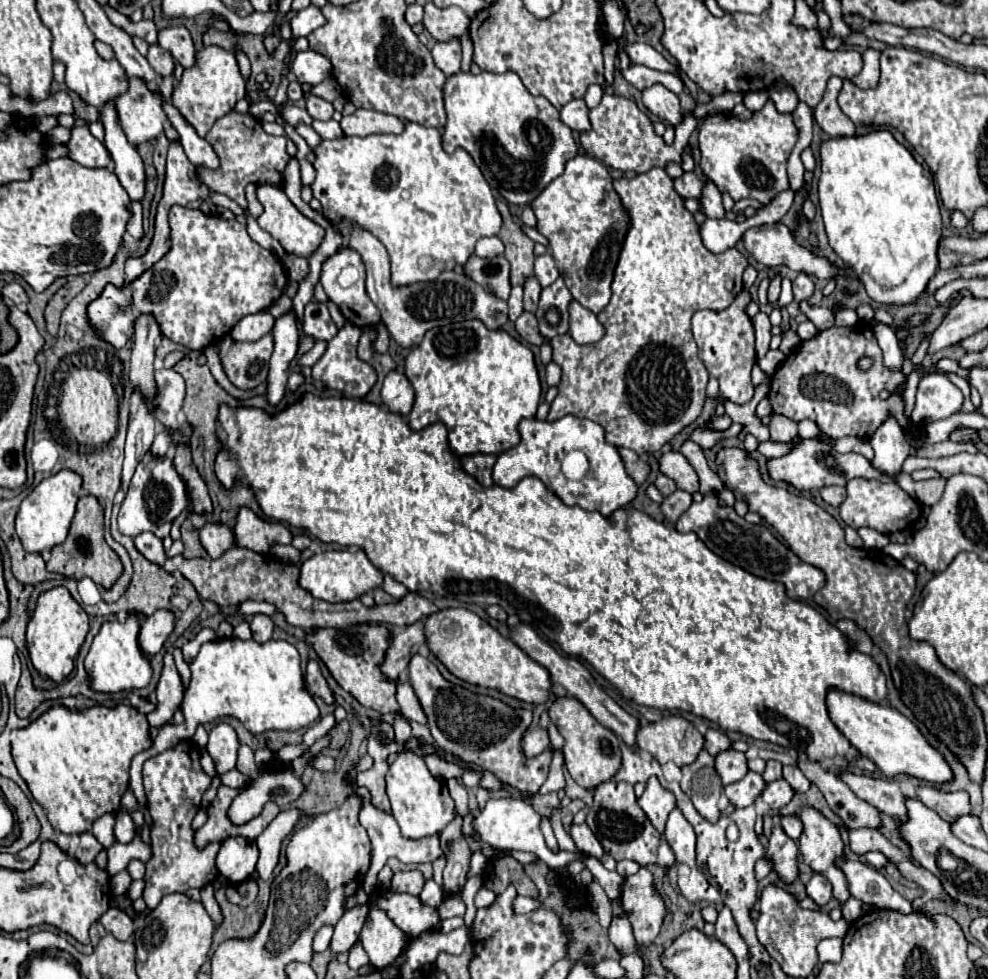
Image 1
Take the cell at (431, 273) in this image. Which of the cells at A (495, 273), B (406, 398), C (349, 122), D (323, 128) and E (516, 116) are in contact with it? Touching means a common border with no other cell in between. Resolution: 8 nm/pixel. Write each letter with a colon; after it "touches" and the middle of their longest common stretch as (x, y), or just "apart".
A: touches (467, 260)
B: apart
C: touches (377, 133)
D: touches (334, 139)
E: touches (471, 159)

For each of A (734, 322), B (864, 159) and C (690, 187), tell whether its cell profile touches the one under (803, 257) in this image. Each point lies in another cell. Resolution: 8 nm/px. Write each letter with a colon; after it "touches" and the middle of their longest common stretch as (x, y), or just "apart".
A: apart
B: touches (850, 267)
C: apart

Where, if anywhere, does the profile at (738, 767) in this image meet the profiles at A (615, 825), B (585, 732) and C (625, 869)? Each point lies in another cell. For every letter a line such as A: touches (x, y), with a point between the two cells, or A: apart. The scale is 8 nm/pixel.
A: apart
B: apart
C: apart

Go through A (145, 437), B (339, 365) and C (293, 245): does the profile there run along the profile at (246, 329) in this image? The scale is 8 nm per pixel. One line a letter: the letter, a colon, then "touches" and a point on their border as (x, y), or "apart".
A: apart
B: apart
C: apart

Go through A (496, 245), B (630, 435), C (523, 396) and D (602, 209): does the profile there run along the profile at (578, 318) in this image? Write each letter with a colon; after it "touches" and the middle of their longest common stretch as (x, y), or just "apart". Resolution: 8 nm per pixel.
A: apart
B: touches (591, 342)
C: apart
D: touches (584, 307)

